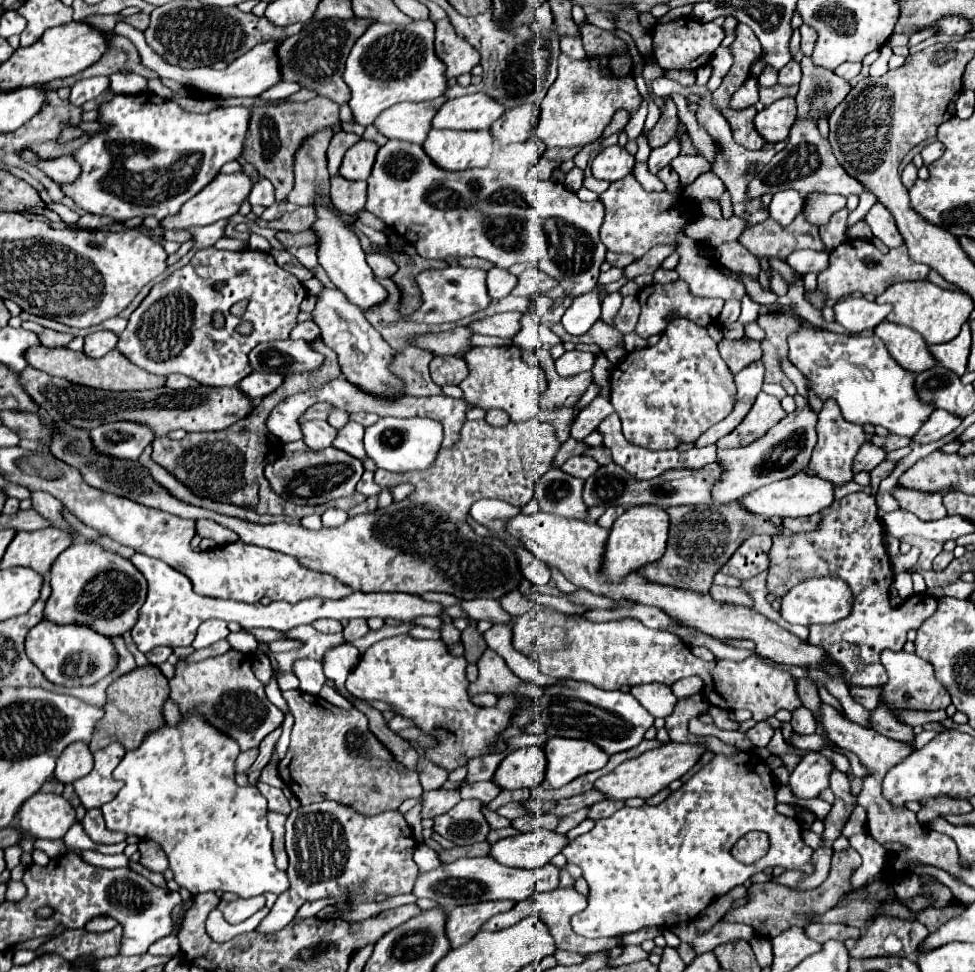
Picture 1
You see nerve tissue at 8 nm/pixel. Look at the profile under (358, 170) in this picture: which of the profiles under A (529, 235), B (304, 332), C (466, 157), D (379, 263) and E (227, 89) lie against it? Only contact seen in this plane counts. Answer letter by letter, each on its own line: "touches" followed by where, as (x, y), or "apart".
A: touches (374, 162)
B: apart
C: apart
D: apart
E: apart

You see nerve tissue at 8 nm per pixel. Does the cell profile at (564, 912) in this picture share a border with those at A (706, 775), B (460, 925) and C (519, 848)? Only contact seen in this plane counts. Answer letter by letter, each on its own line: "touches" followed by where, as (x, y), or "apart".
A: touches (582, 935)
B: touches (497, 914)
C: apart

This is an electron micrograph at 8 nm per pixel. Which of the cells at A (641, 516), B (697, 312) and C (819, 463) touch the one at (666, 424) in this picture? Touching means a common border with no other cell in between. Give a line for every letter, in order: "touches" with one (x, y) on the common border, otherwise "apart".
A: apart
B: touches (690, 320)
C: apart

